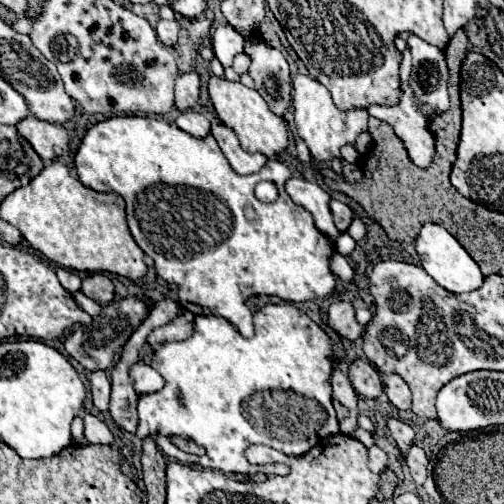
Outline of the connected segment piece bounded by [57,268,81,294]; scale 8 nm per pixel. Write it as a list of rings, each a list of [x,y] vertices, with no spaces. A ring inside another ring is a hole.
[[[57,270],[57,274],[63,274],[63,280],[61,280],[61,286],[67,290],[67,292],[77,292],[79,288],[81,288],[81,278],[75,274],[75,272],[71,272],[71,270]]]

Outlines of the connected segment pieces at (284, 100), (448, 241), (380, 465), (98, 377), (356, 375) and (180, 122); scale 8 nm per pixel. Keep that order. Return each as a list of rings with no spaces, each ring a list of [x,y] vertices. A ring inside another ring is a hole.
[[[245,36],[243,48],[251,58],[249,76],[255,80],[255,90],[277,116],[283,116],[291,100],[291,78],[285,56],[281,50],[265,44],[265,40],[253,40],[253,36]]]
[[[423,224],[417,240],[417,254],[421,258],[421,266],[425,268],[425,272],[445,290],[449,292],[471,292],[477,290],[483,284],[483,274],[477,266],[477,262],[465,252],[465,248],[439,224]]]
[[[371,446],[371,448],[369,448],[369,468],[371,468],[373,472],[381,474],[381,472],[385,470],[385,466],[387,466],[387,454],[385,454],[381,448]]]
[[[97,370],[91,374],[91,394],[93,394],[93,404],[101,412],[109,408],[109,396],[111,396],[111,384],[105,376],[105,372]]]
[[[355,360],[349,366],[349,380],[351,380],[355,392],[361,394],[363,398],[375,400],[383,392],[383,382],[379,378],[379,372],[369,362]]]
[[[187,110],[187,112],[181,112],[179,118],[175,120],[175,124],[189,132],[191,136],[197,136],[197,138],[203,138],[209,134],[209,126],[211,126],[211,120],[199,112],[193,112],[193,110]]]

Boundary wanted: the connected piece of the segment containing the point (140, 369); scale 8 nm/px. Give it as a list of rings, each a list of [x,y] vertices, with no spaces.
[[[143,362],[131,364],[129,380],[131,380],[137,394],[151,394],[151,392],[157,392],[165,386],[165,380],[161,378],[161,374]]]

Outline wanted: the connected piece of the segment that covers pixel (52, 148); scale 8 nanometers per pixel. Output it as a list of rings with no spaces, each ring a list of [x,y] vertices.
[[[29,116],[17,124],[17,130],[23,138],[29,140],[29,144],[41,156],[43,162],[51,162],[59,156],[69,154],[71,138],[69,132],[59,124],[51,124],[45,120],[37,120],[35,116]]]

